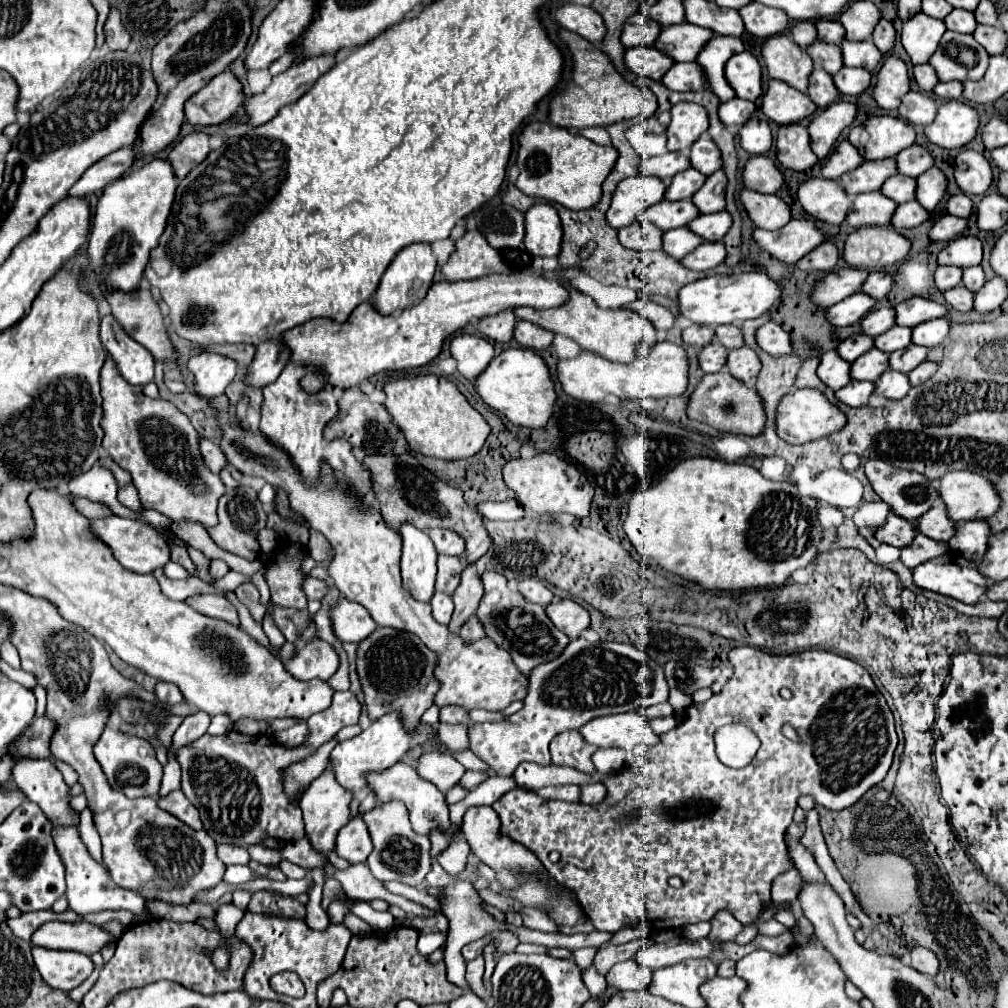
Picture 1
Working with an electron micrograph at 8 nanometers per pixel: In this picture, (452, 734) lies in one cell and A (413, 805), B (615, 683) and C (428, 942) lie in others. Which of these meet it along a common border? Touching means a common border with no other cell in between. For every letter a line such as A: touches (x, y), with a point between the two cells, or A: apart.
A: apart
B: touches (468, 739)
C: apart

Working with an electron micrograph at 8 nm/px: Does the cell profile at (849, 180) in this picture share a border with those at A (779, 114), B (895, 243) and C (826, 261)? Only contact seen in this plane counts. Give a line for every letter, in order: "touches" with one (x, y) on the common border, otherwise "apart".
A: apart
B: apart
C: apart

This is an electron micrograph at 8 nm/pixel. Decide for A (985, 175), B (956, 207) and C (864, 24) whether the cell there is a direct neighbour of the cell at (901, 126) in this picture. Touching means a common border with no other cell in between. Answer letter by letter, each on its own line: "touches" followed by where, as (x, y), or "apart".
A: apart
B: apart
C: apart

